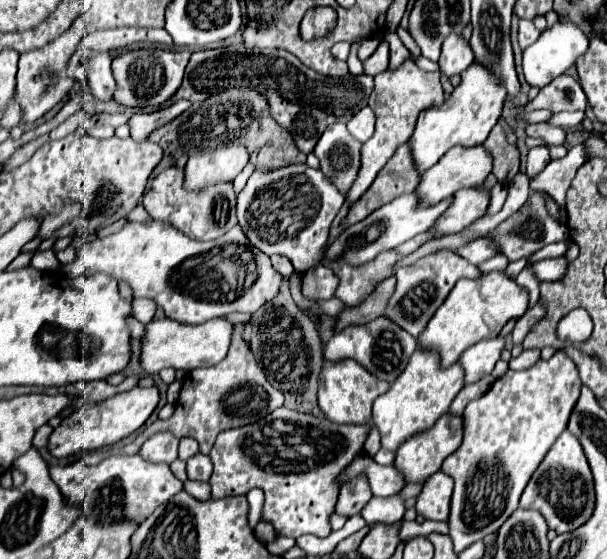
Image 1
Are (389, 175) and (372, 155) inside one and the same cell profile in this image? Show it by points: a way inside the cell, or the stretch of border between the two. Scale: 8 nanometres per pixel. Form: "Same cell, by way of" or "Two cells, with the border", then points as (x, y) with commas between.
Two cells, with the border (351, 203), (359, 200), (364, 195), (364, 192), (376, 179), (378, 172), (394, 156), (398, 148), (407, 144)

